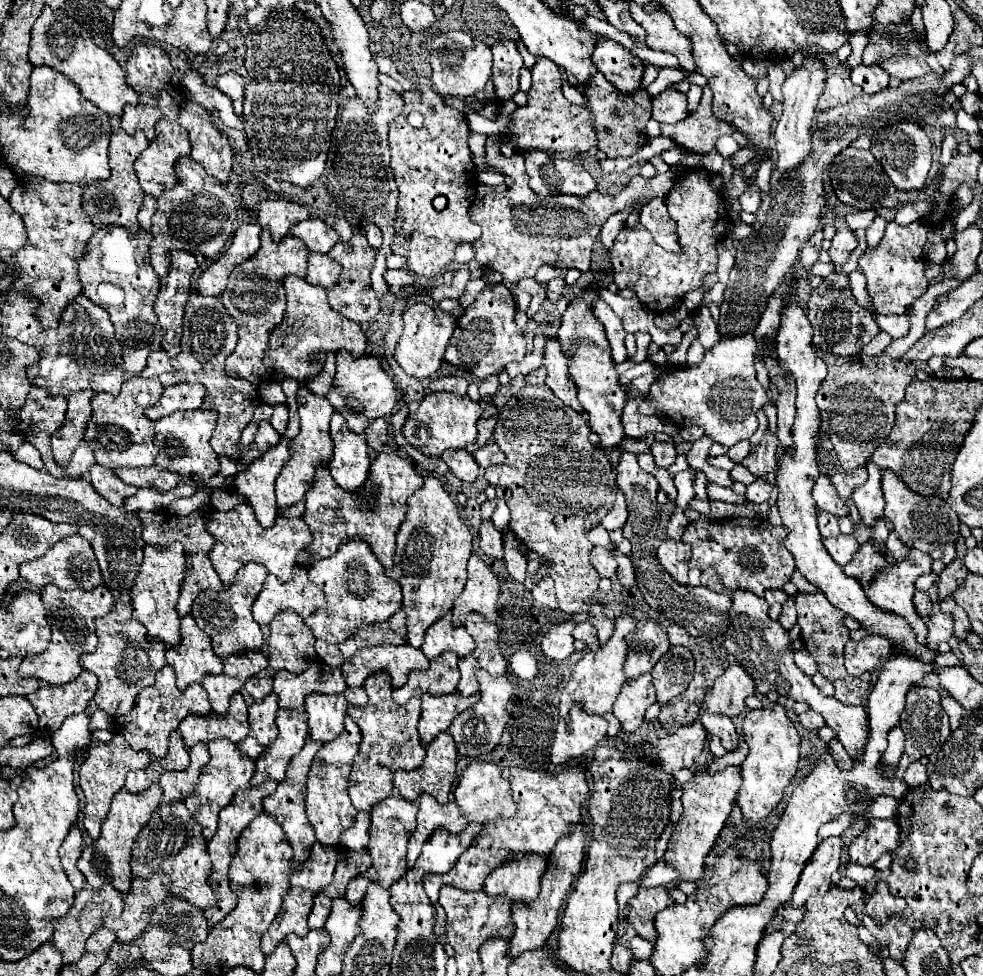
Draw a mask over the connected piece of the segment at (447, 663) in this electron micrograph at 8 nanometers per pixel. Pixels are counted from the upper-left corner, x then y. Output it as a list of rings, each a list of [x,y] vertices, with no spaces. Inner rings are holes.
[[[444,651],[430,661],[430,667],[426,671],[412,671],[408,675],[408,681],[402,687],[394,689],[392,697],[396,703],[406,703],[410,697],[422,693],[444,695],[456,691],[456,685],[460,681],[458,661],[460,657],[454,651]]]

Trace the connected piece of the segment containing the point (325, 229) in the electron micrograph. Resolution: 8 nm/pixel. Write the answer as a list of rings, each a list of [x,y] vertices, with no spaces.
[[[314,217],[292,227],[292,235],[300,237],[306,243],[306,247],[316,253],[328,253],[330,247],[340,239],[340,233],[334,227],[326,225],[322,219],[314,219]]]

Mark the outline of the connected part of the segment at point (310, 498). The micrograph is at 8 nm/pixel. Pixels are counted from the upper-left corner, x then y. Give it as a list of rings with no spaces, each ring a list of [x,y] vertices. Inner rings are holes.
[[[384,447],[384,451],[372,457],[368,481],[354,493],[336,485],[328,467],[318,465],[314,483],[306,491],[306,513],[302,517],[310,525],[314,537],[312,543],[306,547],[306,551],[314,555],[312,561],[334,555],[336,547],[344,541],[362,539],[372,547],[384,567],[392,567],[396,529],[404,521],[406,499],[416,489],[420,489],[420,485],[422,477],[406,459],[398,457],[390,447]]]

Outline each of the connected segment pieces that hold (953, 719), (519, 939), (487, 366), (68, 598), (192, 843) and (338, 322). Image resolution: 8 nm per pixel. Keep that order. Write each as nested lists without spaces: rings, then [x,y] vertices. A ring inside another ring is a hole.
[[[946,695],[944,699],[942,699],[942,709],[948,713],[948,717],[950,717],[950,727],[952,727],[952,731],[954,729],[958,729],[960,725],[962,725],[962,719],[964,719],[964,709],[960,707],[960,703],[956,703],[950,695]]]
[[[584,821],[572,823],[570,825],[570,833],[560,837],[560,841],[556,843],[554,851],[548,857],[548,867],[542,875],[540,881],[540,895],[538,899],[526,903],[526,901],[518,901],[512,905],[512,919],[516,925],[516,931],[510,939],[510,953],[512,957],[528,951],[528,949],[538,949],[544,947],[546,939],[550,937],[550,933],[554,931],[556,923],[558,923],[558,911],[564,903],[564,897],[568,897],[570,889],[572,889],[572,881],[578,877],[580,869],[582,869],[582,859],[584,859],[584,847],[586,847],[586,839],[590,837],[588,825]]]
[[[486,285],[476,301],[464,309],[464,315],[458,317],[444,359],[470,371],[478,379],[498,375],[510,361],[522,361],[526,355],[526,341],[514,323],[514,315],[516,301],[512,291],[506,285]]]
[[[48,585],[42,589],[42,603],[48,611],[48,623],[52,627],[52,637],[50,637],[50,643],[44,653],[28,655],[22,659],[18,675],[20,677],[36,677],[50,685],[64,685],[82,673],[82,667],[78,663],[80,655],[92,653],[96,649],[98,637],[96,637],[96,629],[94,629],[94,619],[104,617],[112,609],[114,595],[106,585],[98,585],[92,591],[60,589],[60,587]]]
[[[182,801],[156,807],[150,821],[142,827],[132,847],[132,881],[130,891],[124,895],[124,911],[120,917],[106,919],[106,927],[112,929],[118,941],[132,941],[142,935],[152,911],[168,897],[180,895],[200,909],[212,907],[214,893],[206,883],[210,873],[210,855],[206,851],[206,839],[200,825],[194,821]]]
[[[288,275],[284,279],[284,289],[286,289],[286,297],[288,297],[284,319],[270,331],[268,349],[262,359],[266,365],[266,371],[268,371],[268,379],[282,381],[284,377],[292,377],[300,383],[302,381],[306,383],[322,371],[328,351],[346,349],[354,357],[364,355],[366,333],[364,333],[362,325],[346,319],[344,315],[338,315],[330,307],[324,287],[310,285],[302,277]]]

